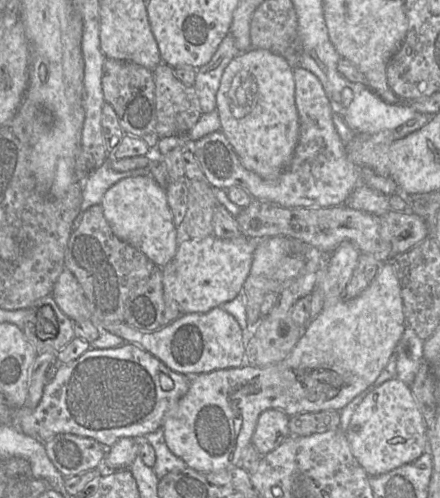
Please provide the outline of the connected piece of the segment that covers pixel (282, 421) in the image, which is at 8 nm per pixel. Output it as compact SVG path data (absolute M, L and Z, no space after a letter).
M274 408L259 415L252 444L260 455L271 452L290 435L289 418L283 411Z

